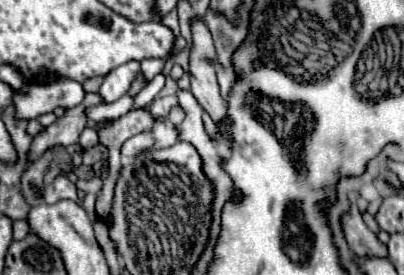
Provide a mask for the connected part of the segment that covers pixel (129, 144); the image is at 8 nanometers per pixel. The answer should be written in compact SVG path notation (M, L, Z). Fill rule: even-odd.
M140 133L128 139L121 149L121 159L123 162L126 161L125 166L134 159L134 156L143 150L150 148L152 145L153 138L150 133Z

